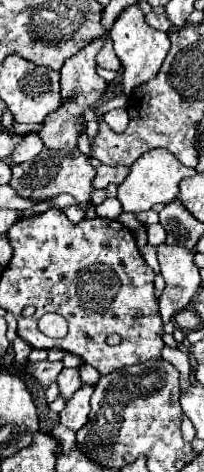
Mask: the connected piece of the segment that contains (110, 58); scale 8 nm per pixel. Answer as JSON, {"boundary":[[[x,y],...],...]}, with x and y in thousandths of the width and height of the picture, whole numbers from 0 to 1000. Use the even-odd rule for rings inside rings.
{"boundary":[[[520,83],[510,91],[520,91],[520,95],[500,95],[490,112],[471,117],[471,133],[480,133],[480,142],[500,142],[500,146],[578,150],[578,146],[598,142],[598,133],[588,133],[588,125],[569,121],[569,112],[559,112],[559,104],[549,104],[539,83]]]}

